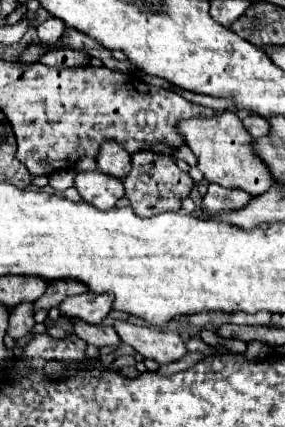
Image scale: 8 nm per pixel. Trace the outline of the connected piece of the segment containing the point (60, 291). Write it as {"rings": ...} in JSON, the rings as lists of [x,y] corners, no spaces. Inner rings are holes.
{"rings":[[[61,280],[61,284],[49,284],[47,292],[33,302],[33,310],[51,310],[57,308],[61,304],[61,300],[65,300],[67,296],[75,296],[75,294],[83,294],[85,288],[81,288],[81,284],[69,284],[69,280]]]}

